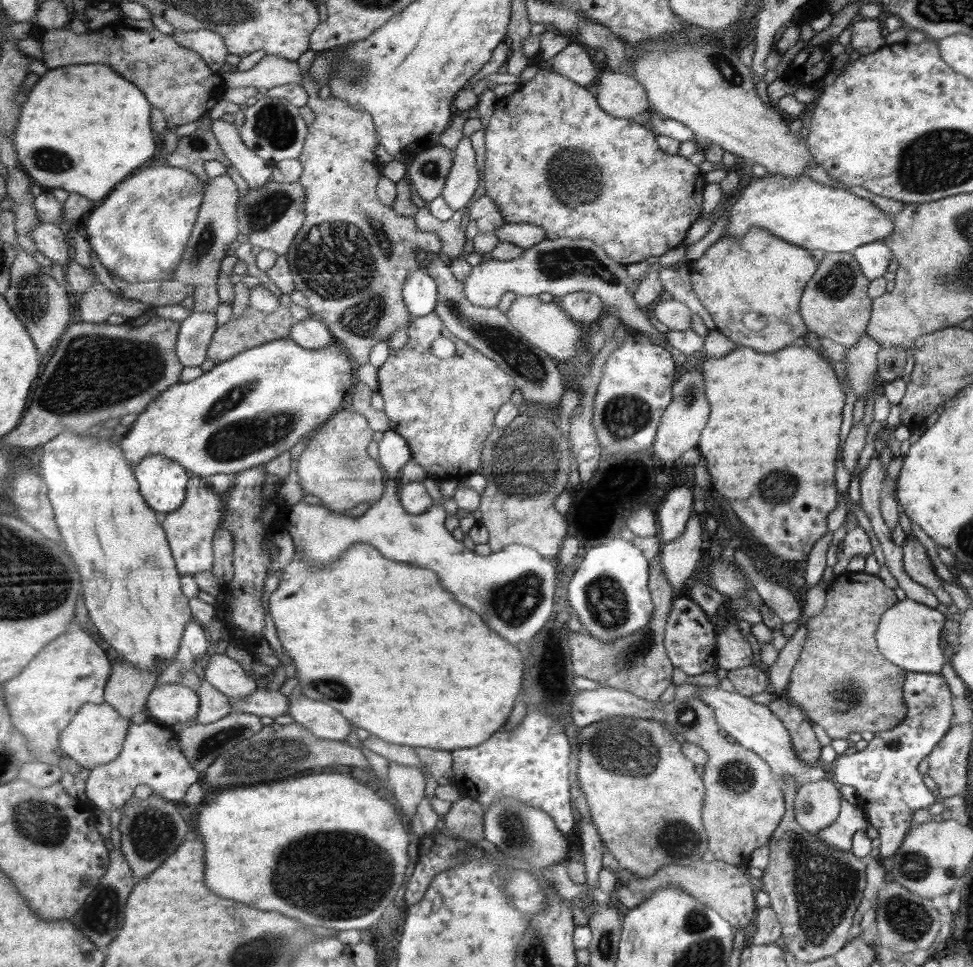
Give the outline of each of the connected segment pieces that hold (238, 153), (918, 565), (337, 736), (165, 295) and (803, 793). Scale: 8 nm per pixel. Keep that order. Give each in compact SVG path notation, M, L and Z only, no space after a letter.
M227 117L211 120L211 129L231 166L238 170L249 188L262 188L271 181L272 166L242 142L238 120L235 123Z
M909 537L903 546L903 567L906 574L920 585L928 587L938 597L938 602L946 611L953 611L953 601L942 586L942 579L936 574L925 548L916 540Z
M299 695L299 700L294 700L294 696L288 698L288 714L296 723L307 728L317 737L328 739L329 741L343 741L352 732L352 724L329 704L312 700Z
M110 275L114 284L124 291L126 298L139 301L152 308L178 305L188 296L195 294L196 286L192 282L148 282L140 285L126 285L117 277Z
M823 779L797 788L793 810L803 830L817 834L838 819L843 799L836 787L834 782Z

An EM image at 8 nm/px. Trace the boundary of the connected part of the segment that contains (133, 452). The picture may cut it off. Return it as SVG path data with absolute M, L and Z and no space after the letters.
M277 339L250 349L243 350L228 360L215 363L209 370L204 372L200 377L186 383L178 382L169 386L160 393L160 396L152 400L144 411L136 418L130 431L119 439L120 448L124 450L124 458L128 462L128 466L133 469L134 466L142 458L146 458L148 454L160 454L164 458L177 462L183 466L189 474L200 477L210 476L211 474L236 474L237 472L251 469L258 465L264 465L271 461L280 453L289 450L301 440L304 434L312 434L324 422L326 422L344 400L344 394L347 390L353 388L355 384L355 373L353 367L355 364L347 356L346 350L338 343L332 344L329 348L320 350L304 349L302 346L296 345L289 339Z

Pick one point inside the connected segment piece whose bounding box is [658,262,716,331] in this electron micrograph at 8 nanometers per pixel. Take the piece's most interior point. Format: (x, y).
(677, 282)

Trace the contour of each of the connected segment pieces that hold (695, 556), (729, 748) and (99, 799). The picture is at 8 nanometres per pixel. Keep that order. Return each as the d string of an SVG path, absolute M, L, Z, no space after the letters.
M692 514L682 536L661 548L660 566L662 574L666 574L666 580L672 586L672 592L681 592L686 587L686 580L694 574L703 554L701 544L704 532L706 529L702 528L698 514Z
M676 685L674 699L661 709L671 732L681 740L696 743L707 752L709 760L704 766L704 806L702 823L708 835L708 849L714 858L739 866L750 860L750 854L767 845L780 825L785 810L783 790L771 767L755 752L738 743L730 743L716 722L714 709L698 697L696 685Z
M147 719L139 728L129 733L122 751L113 762L85 771L85 793L90 802L108 814L123 808L138 785L148 785L155 795L160 795L167 801L176 803L183 800L188 788L197 782L199 774L186 762L176 736L170 726Z

